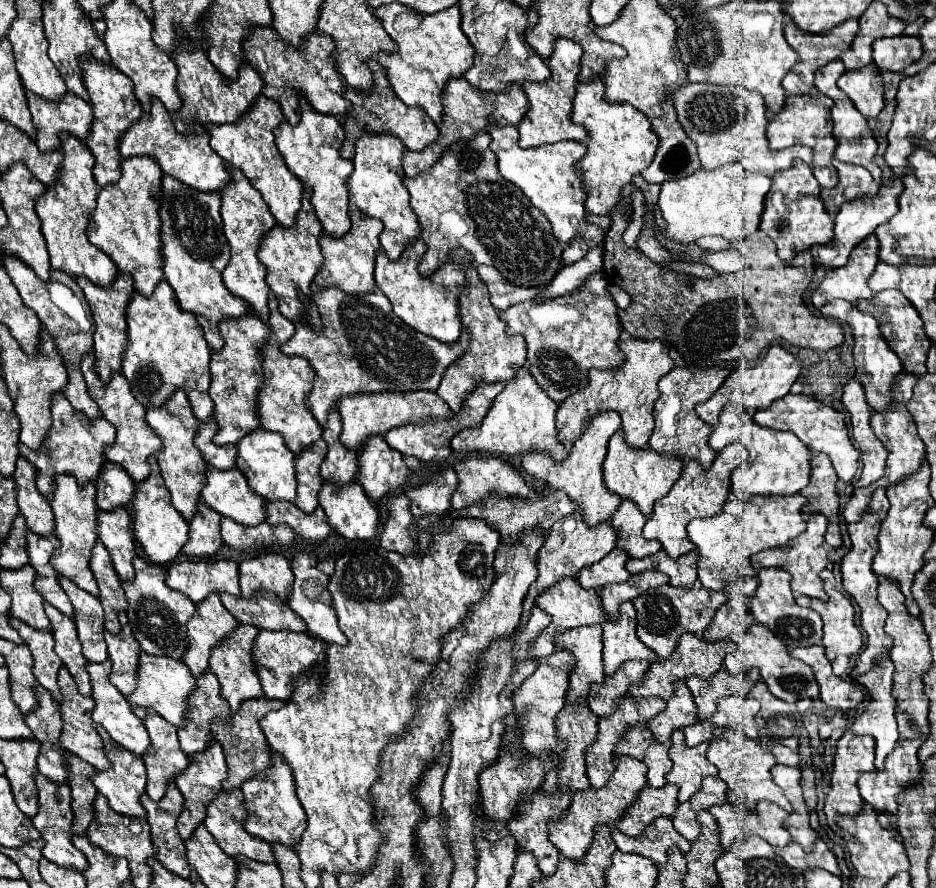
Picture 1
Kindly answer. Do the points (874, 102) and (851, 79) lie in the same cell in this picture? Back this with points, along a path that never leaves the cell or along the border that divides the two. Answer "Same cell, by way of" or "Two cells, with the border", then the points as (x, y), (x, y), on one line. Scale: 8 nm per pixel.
Same cell, by way of (865, 89)

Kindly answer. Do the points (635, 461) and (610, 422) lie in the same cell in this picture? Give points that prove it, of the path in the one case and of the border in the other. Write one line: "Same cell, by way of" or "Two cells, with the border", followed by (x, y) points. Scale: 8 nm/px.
Two cells, with the border (621, 431), (617, 431), (608, 442), (607, 454), (603, 463), (603, 481), (606, 485), (606, 488), (611, 493), (617, 494), (620, 498), (623, 499)

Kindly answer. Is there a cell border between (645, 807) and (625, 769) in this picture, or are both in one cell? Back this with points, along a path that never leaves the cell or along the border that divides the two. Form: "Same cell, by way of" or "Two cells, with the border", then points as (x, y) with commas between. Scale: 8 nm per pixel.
Two cells, with the border (621, 821), (622, 818), (626, 817), (626, 812), (630, 809), (630, 806), (637, 802), (638, 796), (640, 796), (642, 790), (646, 789), (647, 785)

